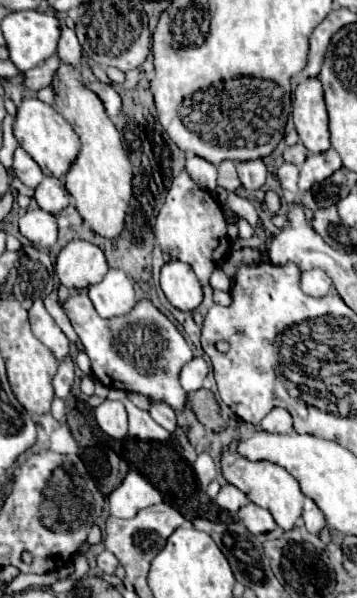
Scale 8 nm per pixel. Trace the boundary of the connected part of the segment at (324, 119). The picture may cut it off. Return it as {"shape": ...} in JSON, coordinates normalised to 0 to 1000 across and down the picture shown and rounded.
{"shape":[[[863,129],[829,145],[818,196],[829,219],[863,253],[908,256],[924,249],[919,189],[908,172],[908,149],[891,129]]]}

